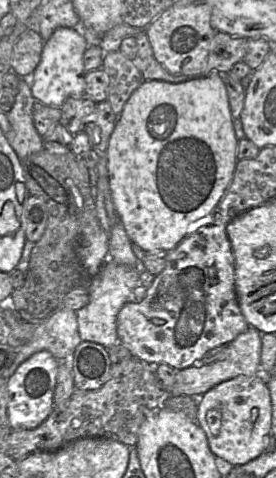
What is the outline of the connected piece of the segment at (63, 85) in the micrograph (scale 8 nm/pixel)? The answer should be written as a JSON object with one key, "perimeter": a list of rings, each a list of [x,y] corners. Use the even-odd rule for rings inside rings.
{"perimeter":[[[59,27],[52,33],[50,38],[44,42],[41,60],[35,71],[31,75],[21,77],[31,87],[36,101],[61,108],[67,98],[85,94],[87,72],[83,57],[88,46],[83,30]]]}

